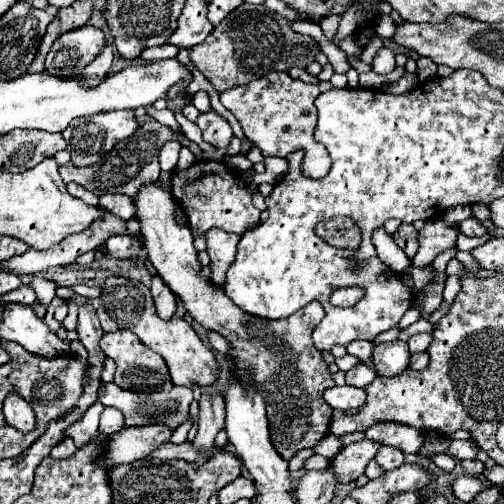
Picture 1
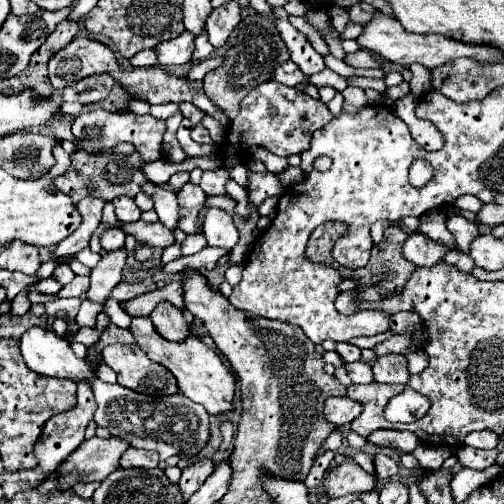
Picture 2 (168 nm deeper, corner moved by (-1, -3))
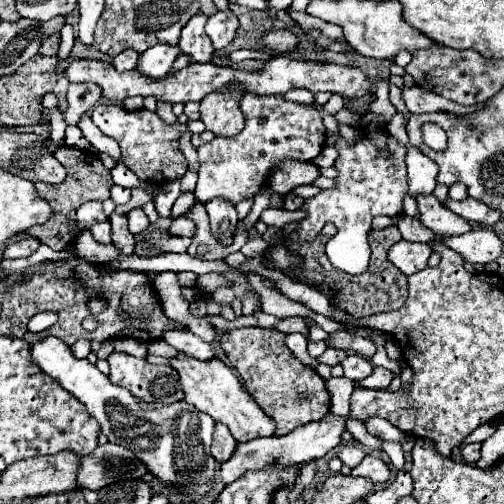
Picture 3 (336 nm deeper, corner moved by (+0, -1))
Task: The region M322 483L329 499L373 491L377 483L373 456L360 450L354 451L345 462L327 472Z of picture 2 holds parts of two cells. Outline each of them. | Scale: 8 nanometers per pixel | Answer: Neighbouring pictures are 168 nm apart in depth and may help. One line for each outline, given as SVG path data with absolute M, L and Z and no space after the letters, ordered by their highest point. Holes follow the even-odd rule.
M354 451L351 455L349 455L350 459L353 462L357 463L361 469L369 473L370 475L374 475L374 465L373 465L373 456L369 453L364 453L363 451Z
M350 457L336 469L330 470L322 482L329 499L353 493L365 493L376 488L376 476L366 473Z

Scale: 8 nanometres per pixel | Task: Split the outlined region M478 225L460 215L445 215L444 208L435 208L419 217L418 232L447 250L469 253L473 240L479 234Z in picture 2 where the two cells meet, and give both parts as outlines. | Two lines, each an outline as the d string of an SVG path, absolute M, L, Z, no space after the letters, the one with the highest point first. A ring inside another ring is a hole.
M435 208L419 217L418 232L436 243L441 243L447 250L458 250L456 239L445 226L445 209Z
M455 214L445 218L445 226L456 239L458 251L468 254L471 243L480 235L477 231L478 225L465 217Z

